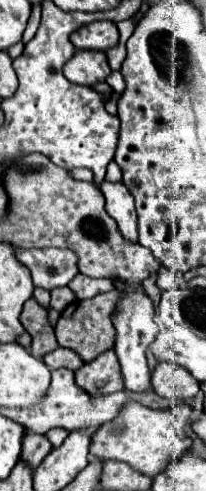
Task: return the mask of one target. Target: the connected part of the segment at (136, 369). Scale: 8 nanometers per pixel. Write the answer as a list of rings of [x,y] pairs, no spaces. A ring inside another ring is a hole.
[[[128,290],[126,296],[118,304],[118,314],[114,318],[114,328],[116,328],[116,342],[114,350],[118,354],[120,366],[122,366],[122,376],[124,376],[124,386],[126,390],[142,392],[150,388],[150,370],[146,366],[146,348],[156,336],[156,322],[152,320],[152,300],[144,294],[144,290]]]

